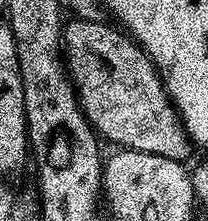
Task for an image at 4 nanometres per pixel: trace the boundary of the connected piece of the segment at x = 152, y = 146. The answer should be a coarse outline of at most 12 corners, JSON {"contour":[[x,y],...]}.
{"contour":[[99,19],[62,30],[65,71],[103,142],[185,162],[158,68]]}

